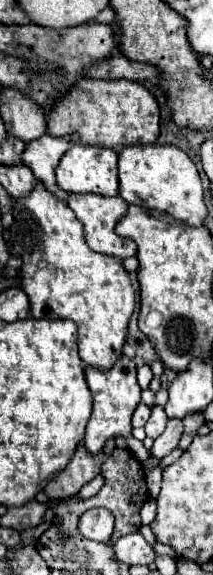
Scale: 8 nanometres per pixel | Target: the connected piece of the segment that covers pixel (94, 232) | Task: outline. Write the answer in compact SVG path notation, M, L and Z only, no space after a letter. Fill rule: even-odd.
M70 194L68 196L68 206L74 210L76 218L84 224L84 238L88 242L88 246L94 252L100 254L108 254L108 256L118 256L118 258L128 258L128 256L136 256L136 242L130 238L122 238L114 232L116 224L120 222L120 218L126 214L128 204L126 200L122 200L120 196L116 198L108 198L108 196L100 196L100 194Z

